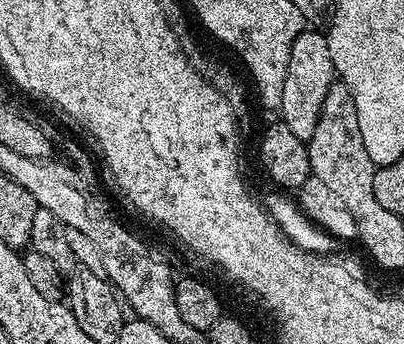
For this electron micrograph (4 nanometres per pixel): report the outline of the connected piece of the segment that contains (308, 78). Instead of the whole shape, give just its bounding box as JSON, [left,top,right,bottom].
[279,28,335,139]

